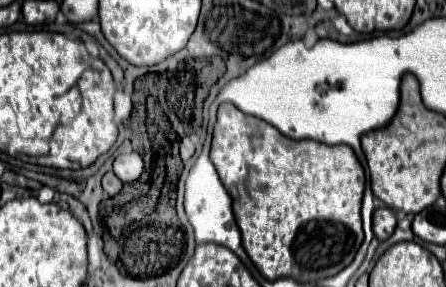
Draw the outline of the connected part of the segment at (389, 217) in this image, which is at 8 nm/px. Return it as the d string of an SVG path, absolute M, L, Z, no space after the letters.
M379 206L373 212L373 232L379 240L387 240L393 234L395 224L397 224L397 220L395 220L395 212L391 208Z

